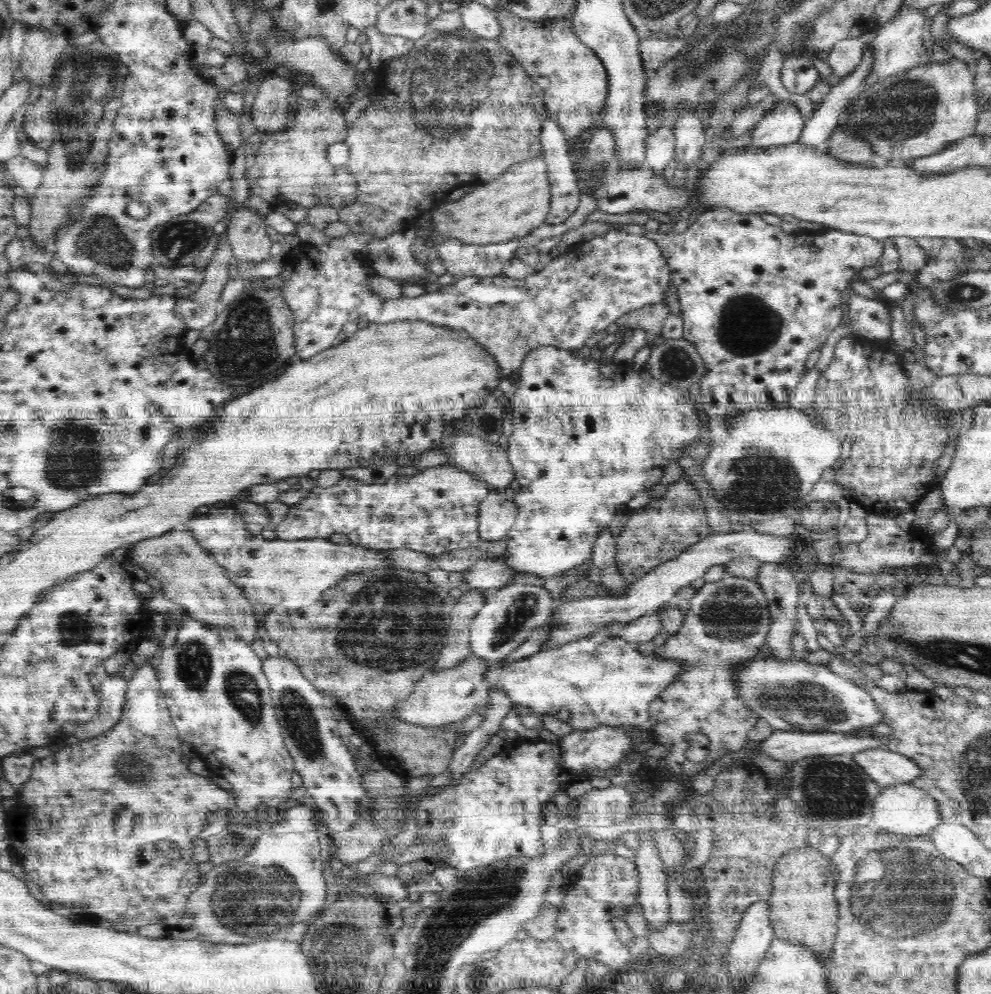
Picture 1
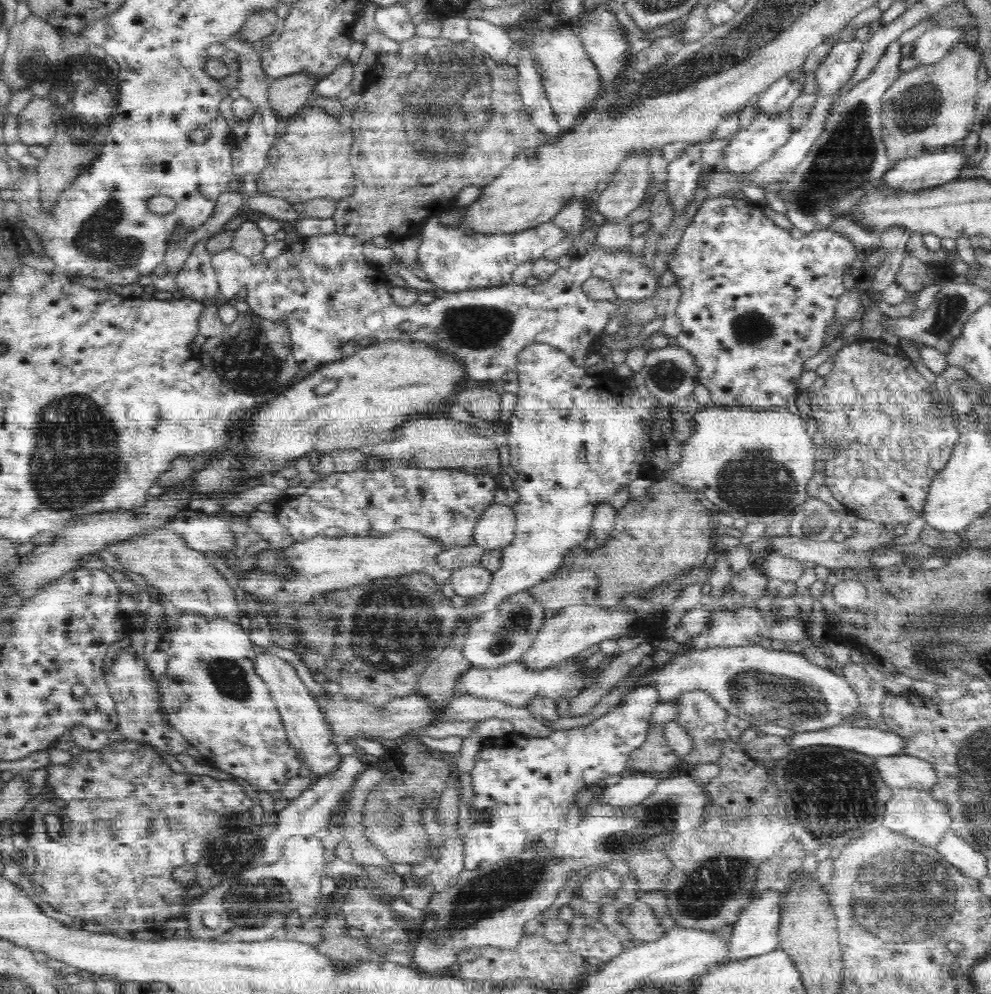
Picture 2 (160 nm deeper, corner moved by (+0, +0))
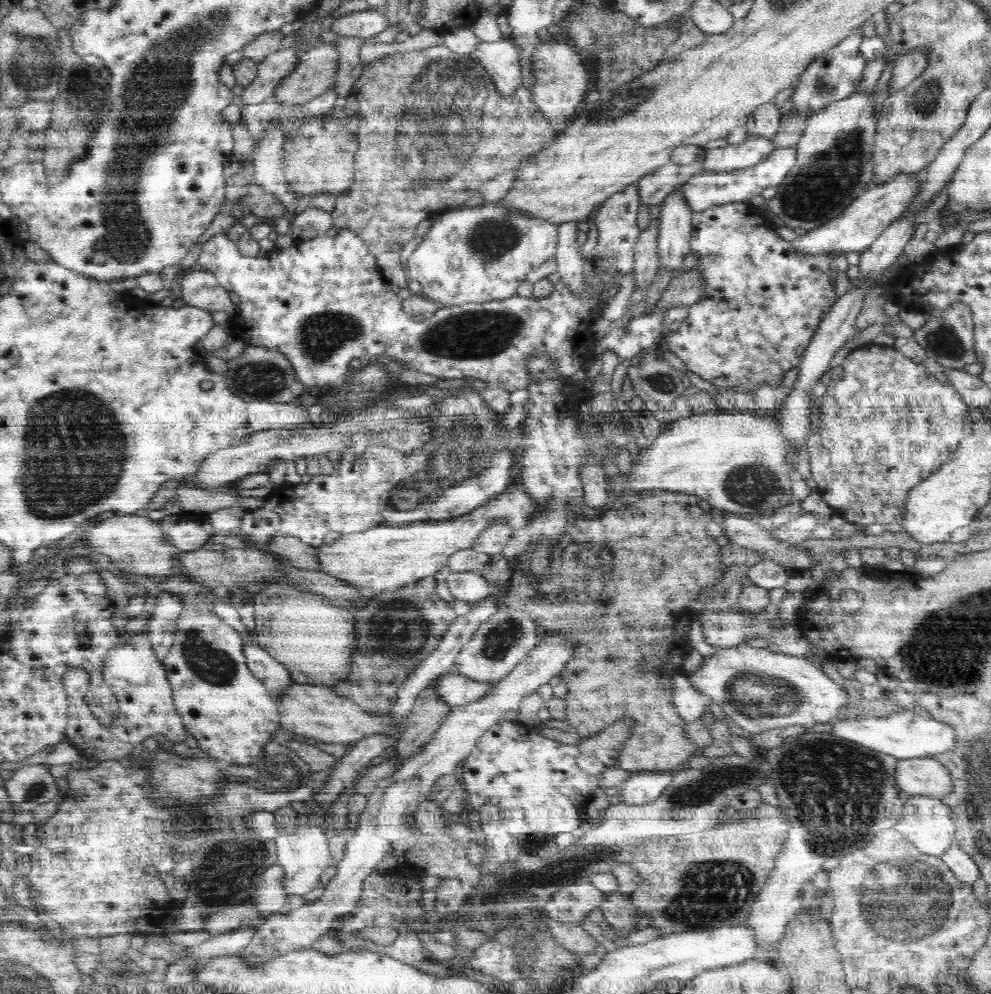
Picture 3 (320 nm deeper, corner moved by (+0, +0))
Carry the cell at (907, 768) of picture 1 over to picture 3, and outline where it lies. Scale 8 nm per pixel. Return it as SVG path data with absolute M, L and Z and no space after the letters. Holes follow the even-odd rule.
M934 757L899 759L896 785L907 796L928 796L942 800L953 790L948 769Z

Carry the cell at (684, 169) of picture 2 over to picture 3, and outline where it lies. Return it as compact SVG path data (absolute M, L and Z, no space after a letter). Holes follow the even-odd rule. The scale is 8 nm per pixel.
M679 187L671 192L669 198L662 204L658 219L659 265L672 270L675 275L682 271L685 256L692 252L690 247L692 218L692 211L682 196L682 187Z

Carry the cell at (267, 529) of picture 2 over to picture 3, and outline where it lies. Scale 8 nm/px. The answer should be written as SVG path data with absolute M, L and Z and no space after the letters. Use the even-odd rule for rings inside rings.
M276 534L268 542L267 549L276 555L281 555L294 568L322 572L322 565L316 557L316 547L302 542L295 536Z

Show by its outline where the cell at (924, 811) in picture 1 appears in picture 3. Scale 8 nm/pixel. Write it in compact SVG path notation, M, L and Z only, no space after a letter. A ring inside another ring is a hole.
M912 795L909 796L902 810L901 820L896 824L896 828L920 852L941 857L955 842L956 825L952 820L950 807L942 803L940 799Z

